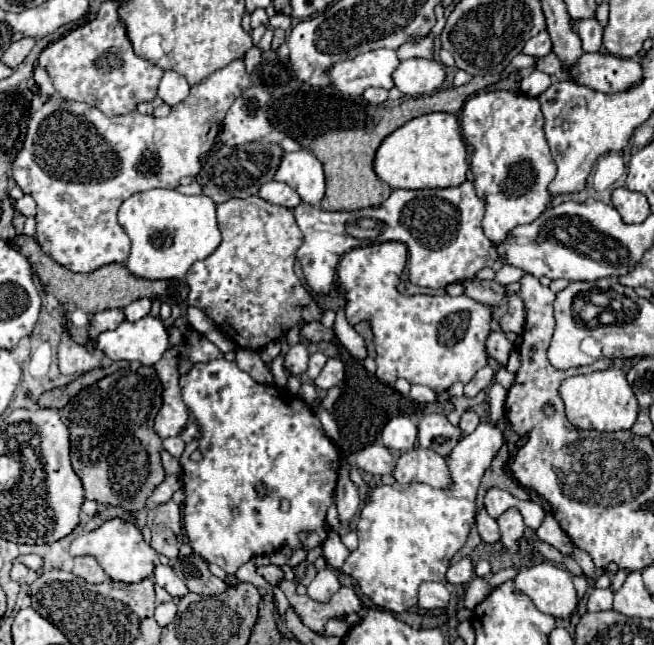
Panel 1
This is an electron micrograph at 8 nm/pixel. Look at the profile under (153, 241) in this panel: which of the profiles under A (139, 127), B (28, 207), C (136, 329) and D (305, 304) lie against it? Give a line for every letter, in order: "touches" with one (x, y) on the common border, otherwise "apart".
A: touches (120, 223)
B: apart
C: apart
D: touches (215, 248)

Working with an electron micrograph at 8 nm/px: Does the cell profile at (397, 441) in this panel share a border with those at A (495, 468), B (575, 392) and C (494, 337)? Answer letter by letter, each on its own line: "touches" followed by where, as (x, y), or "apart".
A: apart
B: apart
C: apart

